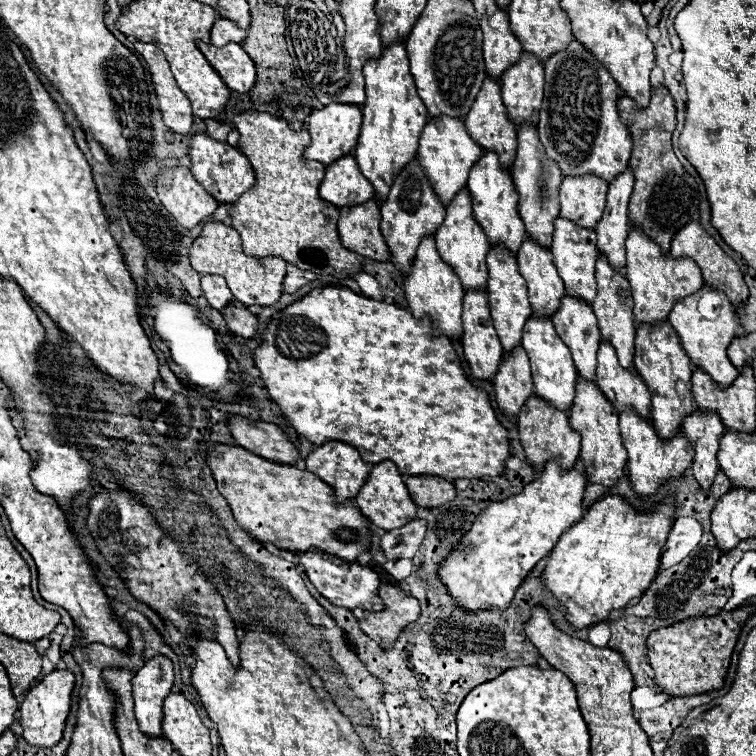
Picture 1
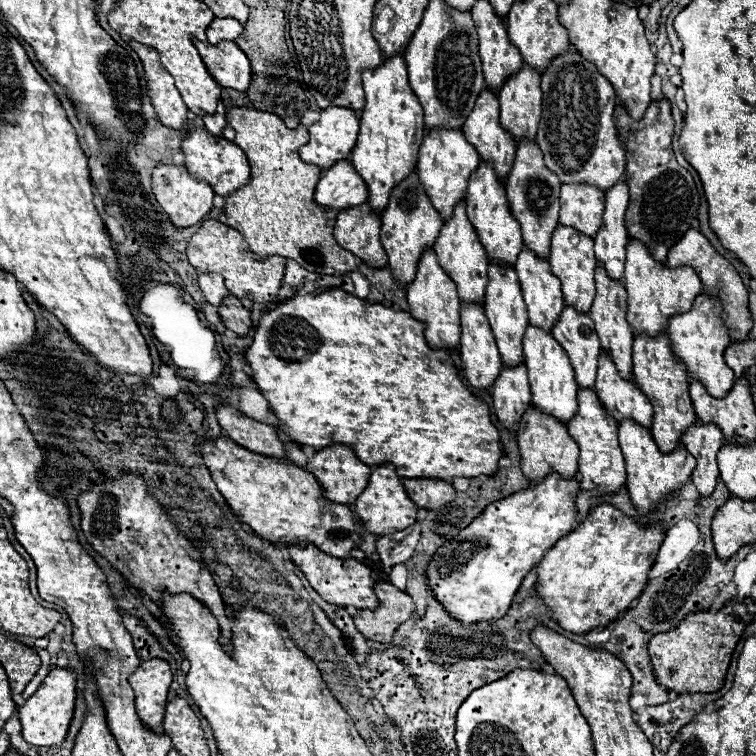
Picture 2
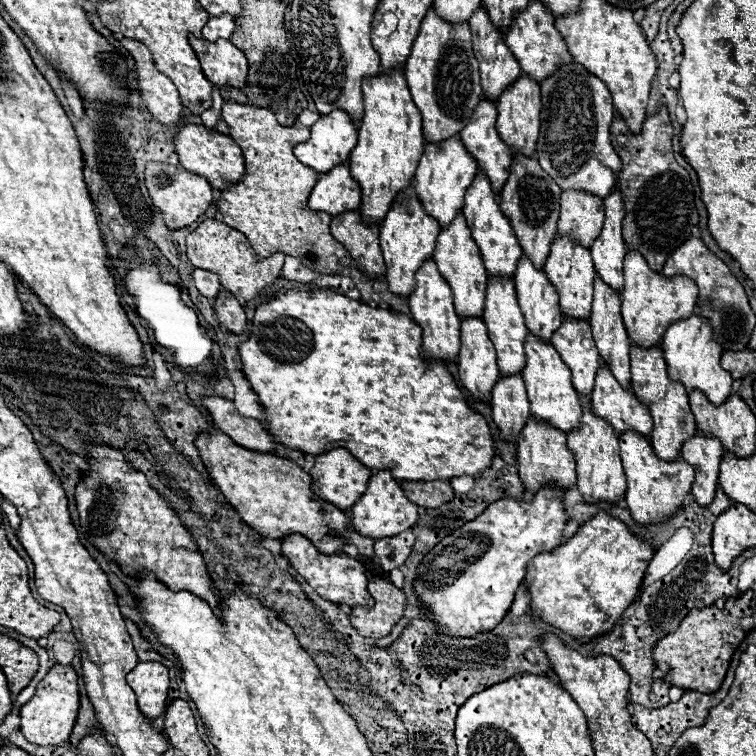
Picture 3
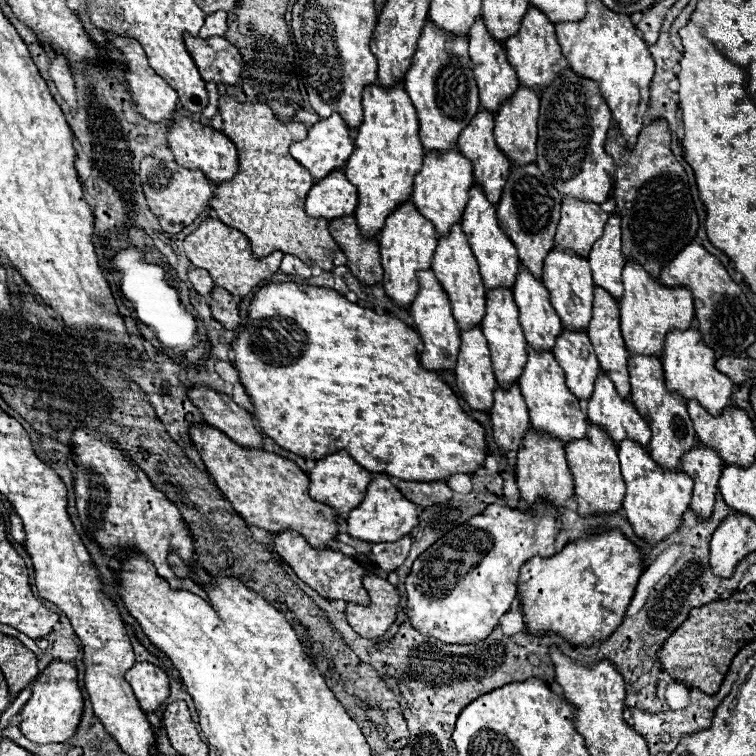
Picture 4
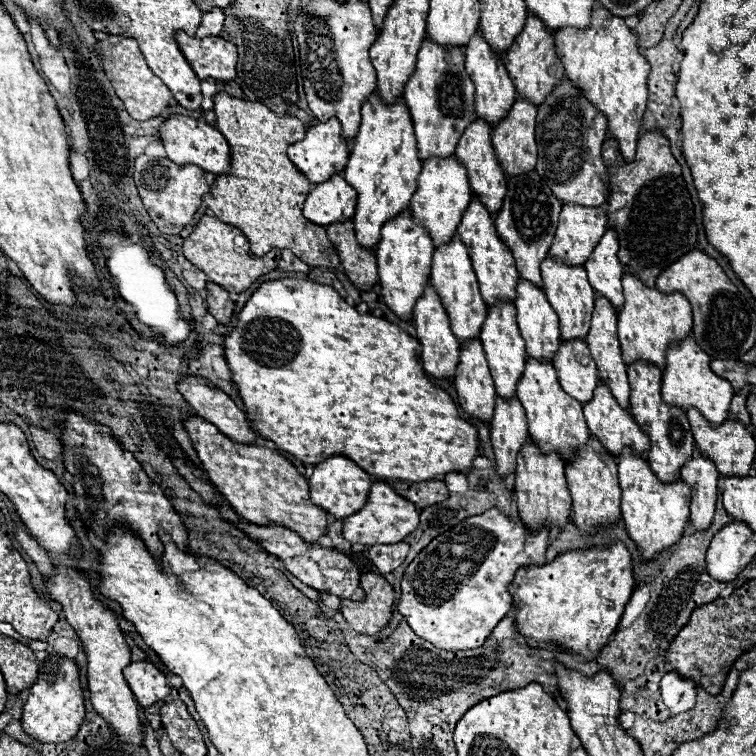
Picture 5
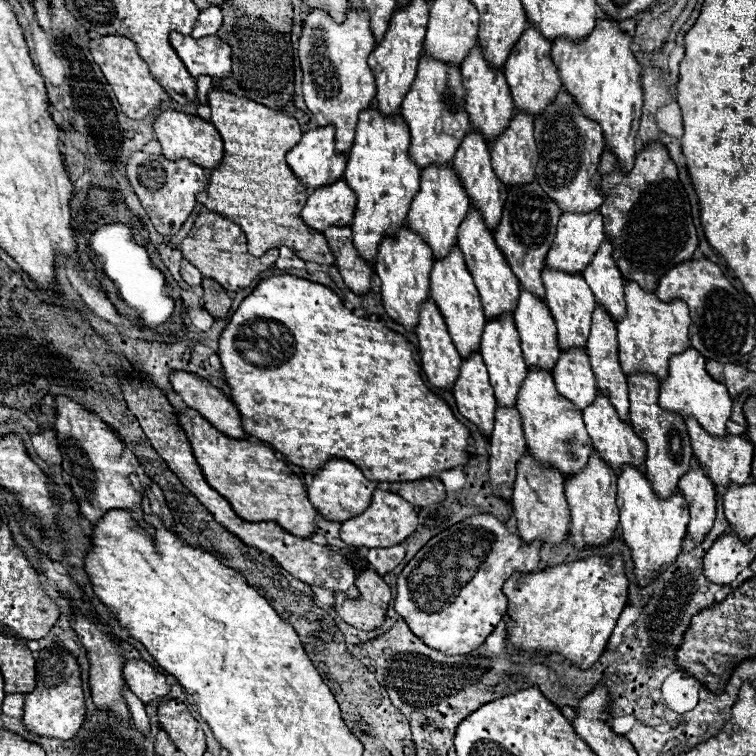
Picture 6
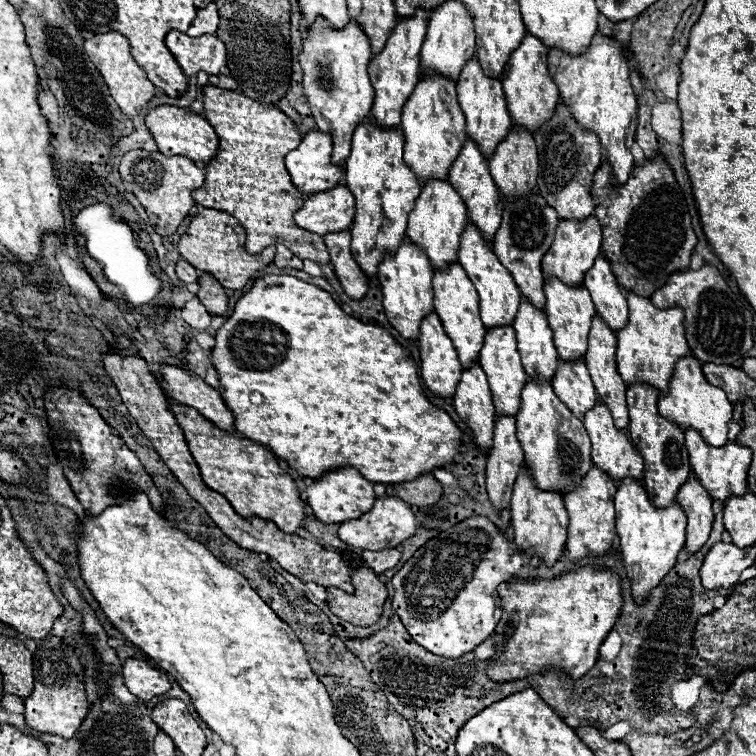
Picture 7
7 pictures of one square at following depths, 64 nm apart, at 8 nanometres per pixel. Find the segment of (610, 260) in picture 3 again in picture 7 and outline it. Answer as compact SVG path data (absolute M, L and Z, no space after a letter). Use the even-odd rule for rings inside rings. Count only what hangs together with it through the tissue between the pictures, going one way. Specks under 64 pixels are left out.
M598 256L594 266L586 272L584 288L590 292L596 314L604 318L606 326L614 332L622 330L628 322L628 306L604 256Z

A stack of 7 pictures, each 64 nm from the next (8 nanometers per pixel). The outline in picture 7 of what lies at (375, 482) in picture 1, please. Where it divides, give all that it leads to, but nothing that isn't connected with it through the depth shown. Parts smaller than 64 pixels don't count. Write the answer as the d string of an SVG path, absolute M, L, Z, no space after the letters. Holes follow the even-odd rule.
M384 496L384 498L376 498L374 508L370 512L366 512L364 516L360 516L358 520L350 520L350 522L342 522L340 530L338 530L338 538L354 548L362 548L362 550L386 550L386 548L396 548L400 546L404 540L412 538L416 532L416 518L410 510L410 504L402 502L400 498L392 498L392 496Z

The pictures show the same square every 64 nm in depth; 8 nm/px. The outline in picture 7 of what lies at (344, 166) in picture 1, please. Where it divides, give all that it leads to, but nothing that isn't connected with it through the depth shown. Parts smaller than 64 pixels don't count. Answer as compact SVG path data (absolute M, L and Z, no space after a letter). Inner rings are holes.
M336 186L326 192L312 194L302 210L294 214L296 226L326 236L330 232L344 232L354 222L354 198L346 186Z

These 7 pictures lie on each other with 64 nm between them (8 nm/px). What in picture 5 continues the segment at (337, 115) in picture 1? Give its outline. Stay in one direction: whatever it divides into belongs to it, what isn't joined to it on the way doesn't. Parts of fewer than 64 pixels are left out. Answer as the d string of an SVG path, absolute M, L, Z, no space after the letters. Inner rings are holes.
M334 118L310 126L304 140L288 146L288 158L310 184L322 184L334 174L340 174L348 154L348 142L340 138L340 122Z

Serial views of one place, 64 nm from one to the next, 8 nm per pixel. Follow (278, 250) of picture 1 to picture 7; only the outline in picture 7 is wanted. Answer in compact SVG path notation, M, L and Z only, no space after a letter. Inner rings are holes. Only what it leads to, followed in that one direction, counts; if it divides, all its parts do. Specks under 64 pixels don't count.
M210 84L202 88L202 102L204 118L212 124L220 142L216 156L206 164L204 188L200 186L192 192L194 200L204 208L222 210L238 218L248 234L246 250L252 254L274 244L284 244L302 260L308 258L318 264L328 264L330 256L324 240L308 230L300 230L292 222L294 212L304 204L304 194L292 186L284 166L286 154L298 148L302 140L294 122L274 104L258 102Z

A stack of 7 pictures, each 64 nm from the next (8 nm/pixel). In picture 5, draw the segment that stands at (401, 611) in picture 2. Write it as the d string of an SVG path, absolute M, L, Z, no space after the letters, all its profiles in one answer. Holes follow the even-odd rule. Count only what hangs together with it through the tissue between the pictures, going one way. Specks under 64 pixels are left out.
M374 572L362 574L360 586L366 594L364 600L362 602L340 600L340 612L354 630L372 636L380 632L392 616L394 590L380 574Z

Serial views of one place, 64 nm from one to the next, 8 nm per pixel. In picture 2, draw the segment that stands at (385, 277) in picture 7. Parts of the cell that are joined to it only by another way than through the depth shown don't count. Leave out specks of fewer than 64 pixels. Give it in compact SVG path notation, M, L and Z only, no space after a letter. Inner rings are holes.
M412 172L404 182L400 182L390 196L388 208L382 212L382 246L386 250L388 256L388 266L392 270L394 280L406 288L416 274L418 268L418 260L422 256L422 252L426 248L434 246L434 240L442 228L442 218L440 214L432 208L432 204L428 202L428 196L424 194L424 188L420 186L418 174Z

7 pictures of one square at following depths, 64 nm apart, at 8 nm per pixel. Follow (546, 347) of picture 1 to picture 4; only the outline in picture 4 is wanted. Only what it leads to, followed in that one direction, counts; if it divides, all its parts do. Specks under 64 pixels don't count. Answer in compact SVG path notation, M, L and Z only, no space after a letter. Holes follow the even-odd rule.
M528 348L528 362L524 366L522 376L518 378L518 386L530 412L532 430L558 438L564 446L572 440L580 440L586 436L586 426L588 426L586 416L580 410L578 398L566 388L564 370L556 364L552 352L536 352Z

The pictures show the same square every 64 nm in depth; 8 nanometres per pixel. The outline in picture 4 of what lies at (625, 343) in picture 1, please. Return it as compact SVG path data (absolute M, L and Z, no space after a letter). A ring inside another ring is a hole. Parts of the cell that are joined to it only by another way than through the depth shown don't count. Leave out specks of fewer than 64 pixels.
M596 288L594 290L594 314L592 314L592 320L590 320L590 326L588 326L588 338L594 346L594 352L598 356L598 362L600 362L600 370L612 380L612 384L616 386L618 394L622 398L628 398L630 396L630 376L628 376L628 370L626 370L626 362L628 362L628 352L624 348L624 340L620 336L620 320L618 320L618 302L608 296L606 290L600 290Z

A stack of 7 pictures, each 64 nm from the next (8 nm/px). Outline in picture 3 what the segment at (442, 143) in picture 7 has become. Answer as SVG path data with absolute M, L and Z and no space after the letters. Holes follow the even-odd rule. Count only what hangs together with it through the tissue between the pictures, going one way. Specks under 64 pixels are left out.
M434 8L422 20L420 34L408 56L404 76L422 114L422 132L428 144L436 144L456 136L470 120L482 98L478 62L472 52L472 34L468 24L448 24L440 20Z

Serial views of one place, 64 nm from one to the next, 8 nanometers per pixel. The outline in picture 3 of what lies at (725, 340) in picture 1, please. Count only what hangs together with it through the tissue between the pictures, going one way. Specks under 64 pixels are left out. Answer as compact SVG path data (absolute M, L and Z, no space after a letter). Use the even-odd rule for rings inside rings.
M692 314L688 320L674 322L664 334L662 350L668 364L668 376L680 382L686 392L700 390L714 406L720 406L724 400L728 400L732 394L734 378L720 368L720 344L714 342L708 320L704 320L700 314Z

